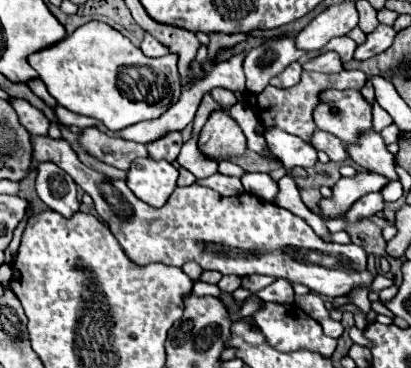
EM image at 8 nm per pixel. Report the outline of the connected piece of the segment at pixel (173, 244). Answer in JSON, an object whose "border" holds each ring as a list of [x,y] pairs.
{"border":[[[32,137],[32,145],[34,159],[58,165],[92,197],[96,213],[108,223],[122,251],[136,265],[164,263],[182,267],[186,261],[196,261],[202,269],[220,271],[222,275],[246,277],[258,273],[304,283],[310,291],[326,297],[344,297],[356,287],[372,289],[376,275],[368,271],[368,255],[362,247],[324,243],[306,221],[270,201],[250,193],[222,197],[194,183],[190,187],[176,187],[166,205],[154,209],[134,197],[122,179],[110,179],[86,167],[64,139]]]}

